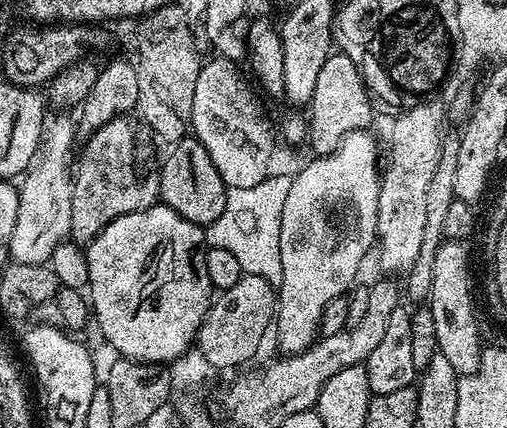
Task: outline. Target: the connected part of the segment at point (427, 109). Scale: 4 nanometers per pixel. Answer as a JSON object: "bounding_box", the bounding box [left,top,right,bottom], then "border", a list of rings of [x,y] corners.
{"bounding_box":[376,98,448,273],"border":[[[435,98],[425,102],[411,103],[410,107],[399,111],[390,128],[390,153],[385,153],[384,167],[380,172],[378,181],[378,235],[376,237],[376,256],[378,252],[378,264],[383,268],[383,273],[405,273],[416,262],[416,256],[420,251],[420,242],[423,241],[424,217],[427,214],[427,191],[431,185],[432,176],[440,161],[444,127],[442,123],[448,116],[448,108]]]}

